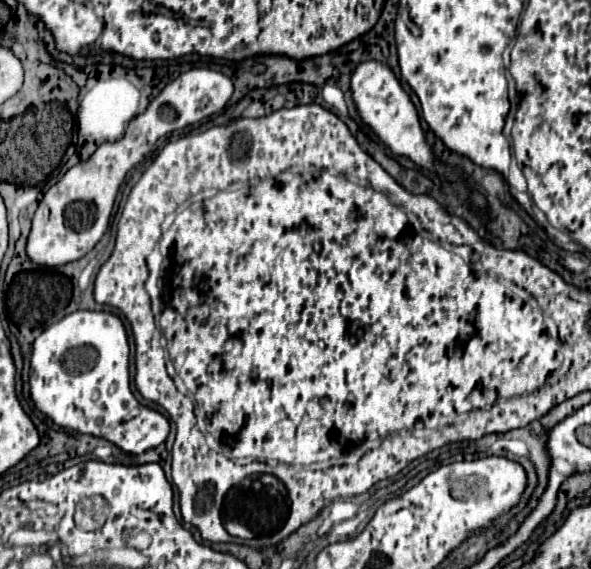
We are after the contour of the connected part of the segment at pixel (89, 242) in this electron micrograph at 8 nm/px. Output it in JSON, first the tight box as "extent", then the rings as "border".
{"extent":[26,68,230,268],"border":[[[192,68],[166,84],[162,92],[148,104],[148,108],[130,120],[120,140],[100,144],[88,160],[72,166],[54,186],[46,190],[32,218],[32,230],[26,244],[30,260],[34,264],[54,268],[88,254],[108,228],[116,194],[128,170],[140,162],[148,150],[154,148],[160,136],[222,112],[230,96],[230,78],[210,68]]]}

